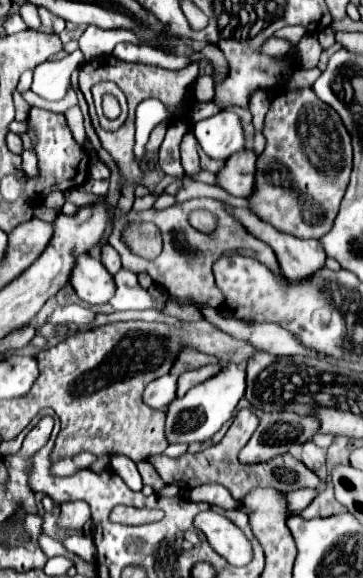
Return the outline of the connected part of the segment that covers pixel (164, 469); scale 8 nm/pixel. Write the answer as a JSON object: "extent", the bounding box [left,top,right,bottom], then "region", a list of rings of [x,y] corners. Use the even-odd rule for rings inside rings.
{"extent":[149,410,321,500],"region":[[[239,410],[239,414],[233,418],[233,426],[227,430],[225,438],[217,446],[211,446],[211,450],[203,450],[199,454],[187,452],[179,458],[169,458],[165,454],[159,454],[159,456],[151,456],[149,462],[159,472],[159,476],[165,480],[165,484],[175,484],[175,486],[187,488],[187,490],[195,488],[199,484],[221,484],[231,492],[231,496],[235,500],[241,500],[247,494],[247,490],[251,490],[255,486],[277,488],[281,492],[293,492],[293,490],[307,488],[307,486],[317,488],[321,484],[317,474],[313,474],[301,460],[293,458],[291,454],[277,456],[263,464],[241,464],[237,460],[237,454],[249,441],[255,428],[257,428],[257,416],[251,410]]]}

